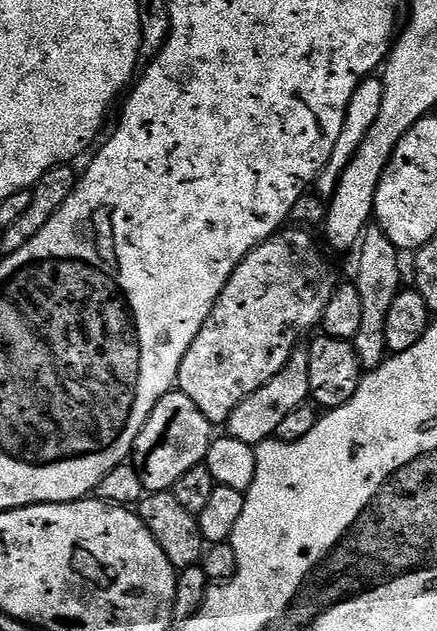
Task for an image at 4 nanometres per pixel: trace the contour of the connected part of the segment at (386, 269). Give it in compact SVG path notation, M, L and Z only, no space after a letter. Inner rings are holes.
M377 228L367 229L363 234L358 254L358 275L352 278L353 285L360 292L360 332L356 332L353 343L362 361L363 371L375 370L388 357L384 324L388 312L392 309L392 300L396 300L398 291L403 289L402 262L400 252ZM362 250L362 251L361 251ZM359 253L359 254L358 254Z

